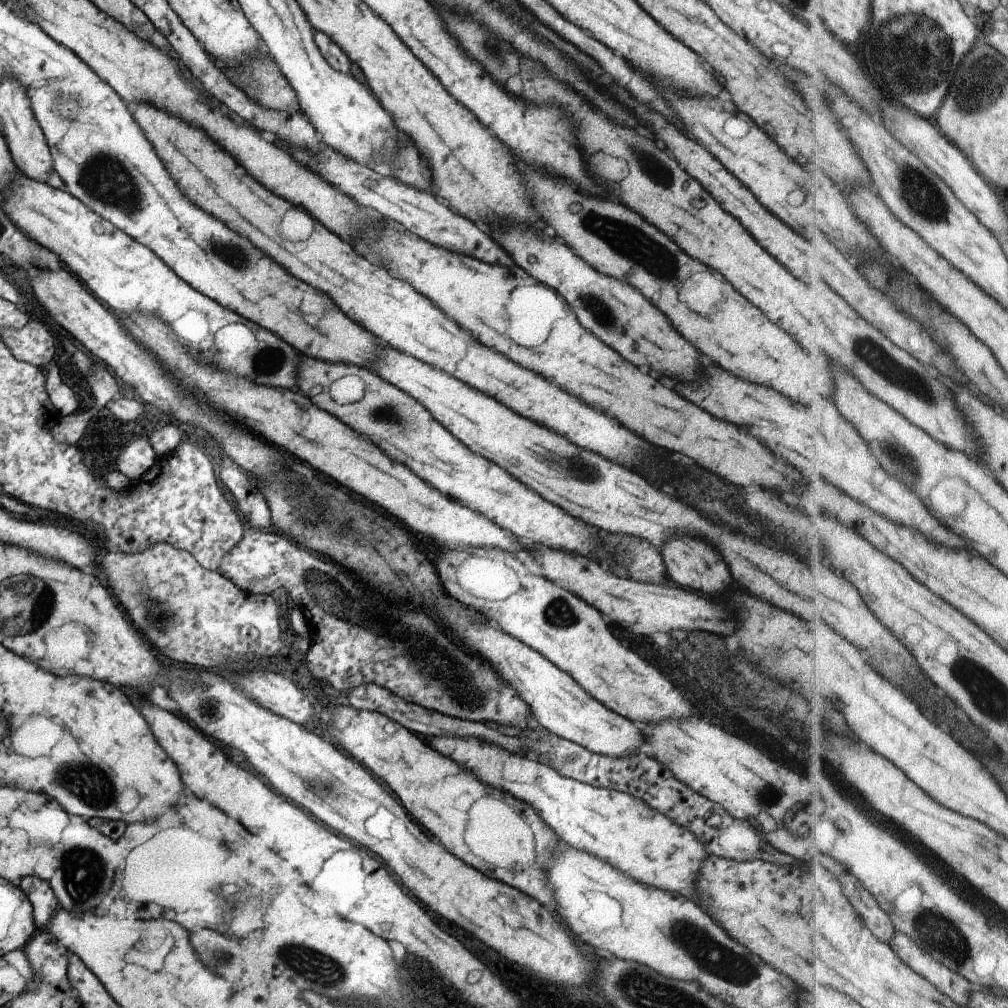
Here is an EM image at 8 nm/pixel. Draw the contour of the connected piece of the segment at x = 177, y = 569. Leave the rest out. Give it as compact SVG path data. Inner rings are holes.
M156 542L137 554L106 552L101 565L120 608L132 626L150 643L154 643L159 652L172 659L173 663L219 671L226 662L242 660L244 656L248 660L274 660L274 654L286 646L279 626L278 604L272 596L252 595L241 590L218 571L200 566L186 550L178 550L166 542Z

